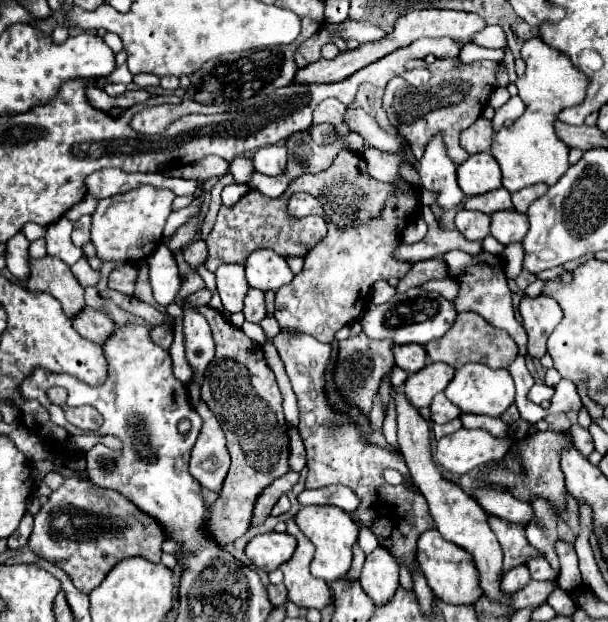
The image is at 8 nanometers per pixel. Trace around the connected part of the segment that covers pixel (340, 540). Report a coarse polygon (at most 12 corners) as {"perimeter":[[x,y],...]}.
{"perimeter":[[303,506],[295,524],[315,546],[313,576],[349,572],[357,526],[337,506]]}

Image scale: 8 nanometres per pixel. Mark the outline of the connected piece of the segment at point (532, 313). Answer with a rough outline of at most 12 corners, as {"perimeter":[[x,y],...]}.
{"perimeter":[[555,298],[519,304],[527,354],[543,358],[563,312]]}

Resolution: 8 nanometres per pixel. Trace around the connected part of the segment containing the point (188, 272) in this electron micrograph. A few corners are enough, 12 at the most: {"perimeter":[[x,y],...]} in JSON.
{"perimeter":[[175,256],[179,270],[185,274],[179,300],[191,296],[205,286],[195,270],[183,260]]}

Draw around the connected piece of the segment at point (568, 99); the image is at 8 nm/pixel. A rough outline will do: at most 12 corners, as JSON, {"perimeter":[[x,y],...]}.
{"perimeter":[[539,36],[515,84],[527,110],[491,154],[503,186],[555,184],[569,148],[553,120],[583,102],[587,78]]}

